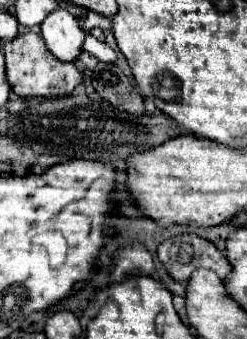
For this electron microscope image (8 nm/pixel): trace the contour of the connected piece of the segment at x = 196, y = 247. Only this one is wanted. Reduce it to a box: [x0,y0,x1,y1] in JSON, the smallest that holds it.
[157,233,231,283]

